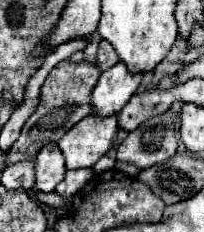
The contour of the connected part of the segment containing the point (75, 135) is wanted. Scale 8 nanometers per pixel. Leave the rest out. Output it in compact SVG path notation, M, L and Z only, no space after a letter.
M89 114L79 120L67 134L57 142L61 148L67 168L93 168L99 158L103 158L117 138L117 116L99 118Z

